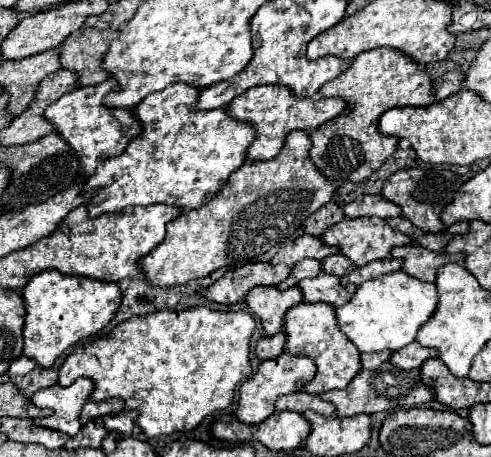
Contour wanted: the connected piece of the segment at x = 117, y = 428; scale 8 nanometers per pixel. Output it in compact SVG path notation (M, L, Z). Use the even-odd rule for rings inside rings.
M122 410L116 414L108 414L102 420L104 420L104 428L108 432L120 432L124 436L130 436L132 428L136 424L136 416L138 416L138 412L134 412L134 410Z

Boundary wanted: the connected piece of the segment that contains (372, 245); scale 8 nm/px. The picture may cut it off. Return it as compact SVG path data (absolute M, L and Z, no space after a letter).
M344 218L340 220L338 224L332 224L330 228L326 228L326 232L320 236L320 240L324 244L330 244L330 246L338 246L340 252L350 258L356 266L364 266L376 258L388 258L390 256L390 250L394 246L404 246L404 244L410 244L410 238L406 234L400 234L396 230L392 230L386 220L382 218Z

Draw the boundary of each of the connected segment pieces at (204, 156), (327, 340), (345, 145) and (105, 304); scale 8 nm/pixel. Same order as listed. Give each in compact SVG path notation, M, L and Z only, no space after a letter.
M172 84L152 96L146 96L142 104L136 106L136 118L142 122L144 132L136 136L122 156L106 160L94 176L86 182L86 192L100 188L96 196L88 200L90 216L100 216L106 212L116 212L134 204L176 204L178 208L190 210L200 208L208 200L212 200L222 186L228 182L230 174L236 172L246 162L246 150L256 138L256 130L248 122L238 122L226 110L196 110L200 90L196 86Z
M304 304L290 308L284 316L284 332L286 332L286 344L284 352L296 354L296 356L308 356L316 364L316 376L306 382L298 384L300 392L310 394L322 394L326 390L346 388L356 372L360 372L360 352L356 346L340 332L336 324L334 308L328 308L328 304Z
M378 48L356 56L346 72L320 88L320 96L340 96L348 102L348 108L340 114L340 118L322 124L314 134L310 134L312 162L326 178L336 182L336 186L342 186L344 176L346 182L362 182L374 170L378 170L388 156L396 152L398 138L386 136L378 130L380 116L394 106L432 104L434 86L430 74L424 70L424 64L414 62L406 54L400 54L400 50Z
M42 270L32 276L22 296L26 302L24 354L44 368L50 368L70 346L102 330L122 302L122 290L116 282L68 276L58 270Z

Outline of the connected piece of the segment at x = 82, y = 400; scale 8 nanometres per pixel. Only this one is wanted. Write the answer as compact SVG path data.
M76 378L68 388L54 384L54 386L34 392L30 396L30 402L36 408L52 410L50 416L36 418L34 424L64 432L68 436L76 436L78 430L82 428L82 424L78 422L80 408L88 402L92 388L94 388L94 384L88 378Z

